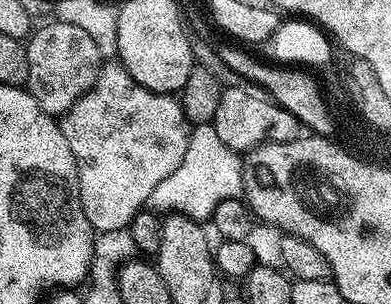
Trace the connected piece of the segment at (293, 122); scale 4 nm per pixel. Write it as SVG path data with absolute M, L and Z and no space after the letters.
M243 80L237 86L225 86L220 91L218 112L211 120L226 148L237 152L251 152L268 142L289 142L305 137L306 131L301 116L286 112L260 86L251 85Z

